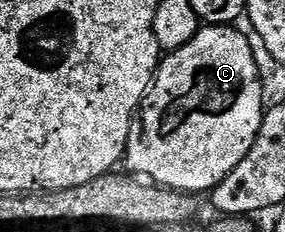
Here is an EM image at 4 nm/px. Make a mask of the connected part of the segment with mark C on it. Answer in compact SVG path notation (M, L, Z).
M203 25L198 33L181 49L172 51L162 56L159 69L155 73L155 81L143 101L143 106L137 112L137 121L132 123L125 163L136 176L150 181L160 187L172 187L174 191L190 191L192 193L210 192L220 181L237 166L244 157L253 149L257 133L263 124L265 102L263 103L263 79L259 76L259 63L255 60L255 51L251 43L238 31L235 25Z

